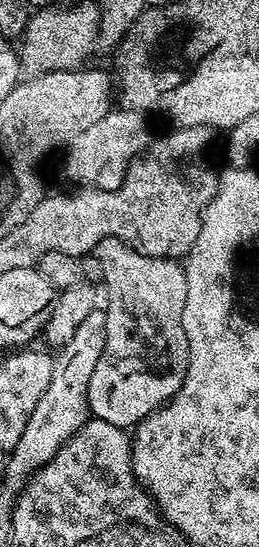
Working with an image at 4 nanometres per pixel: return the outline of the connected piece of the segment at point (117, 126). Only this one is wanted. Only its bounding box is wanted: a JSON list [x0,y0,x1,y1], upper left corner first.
[66,107,151,191]

